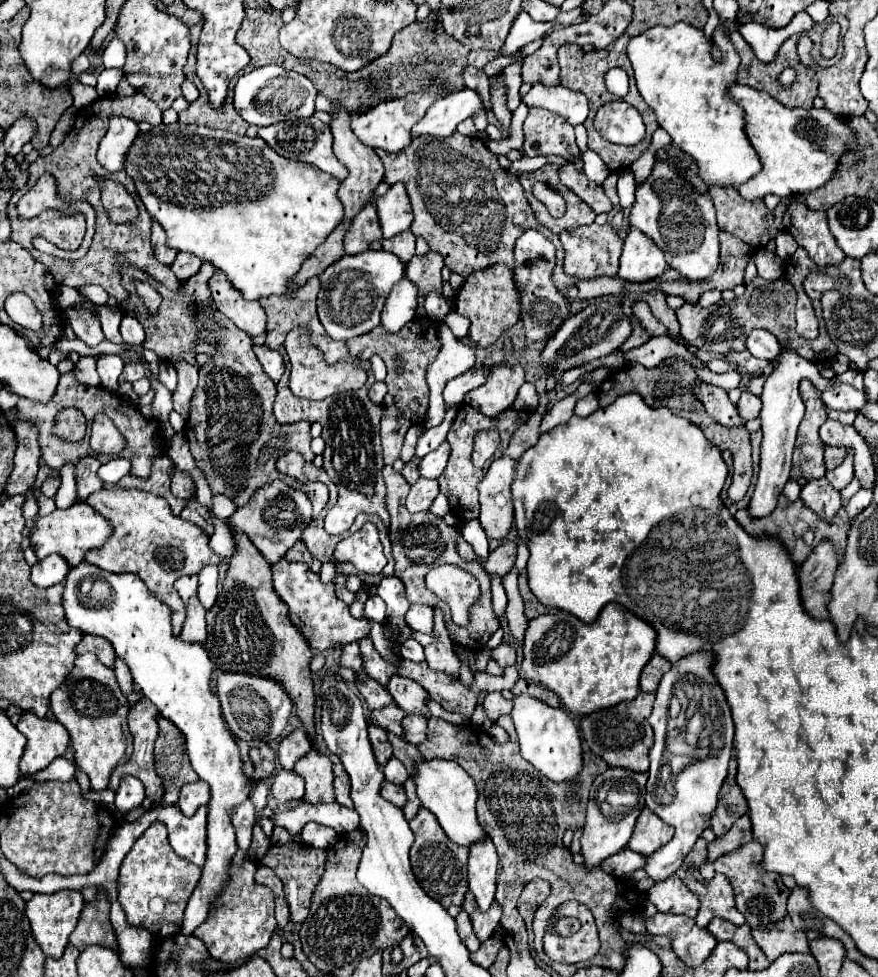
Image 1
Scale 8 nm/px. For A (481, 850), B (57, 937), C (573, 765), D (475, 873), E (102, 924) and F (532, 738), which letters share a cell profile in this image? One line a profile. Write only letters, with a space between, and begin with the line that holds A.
A D
B
C F
E

